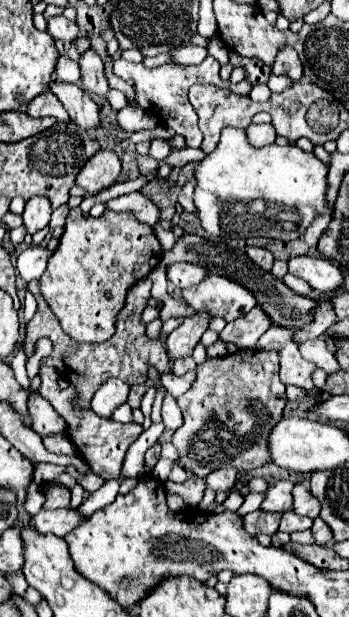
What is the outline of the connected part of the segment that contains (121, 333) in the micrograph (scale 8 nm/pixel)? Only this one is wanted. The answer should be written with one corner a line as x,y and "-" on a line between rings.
150,278
140,280
138,284
134,284
134,288
130,288
128,298
126,298
126,306
118,314
118,330
110,340
100,342
100,344
80,344
76,340
70,340
70,336
66,336
62,332
56,316
50,312
50,306
46,304
46,300
42,300
42,294
38,292
38,280
28,282
28,290
38,300
38,310
36,310
32,322
28,324
28,334
26,334
26,342
24,342
26,354
30,356
34,352
34,344
38,338
44,338
44,336
50,338
52,340
52,354
48,358
44,358
42,364
52,366
62,378
66,378
76,388
74,405
81,409
90,407
92,394
98,390
98,384
102,384
106,378
120,378
128,386
134,386
134,384
144,384
148,380
150,368
156,368
160,376
168,374
170,372
170,358
168,358
160,340
152,340
146,336
146,324
142,322
142,310
148,306
150,288
152,288

